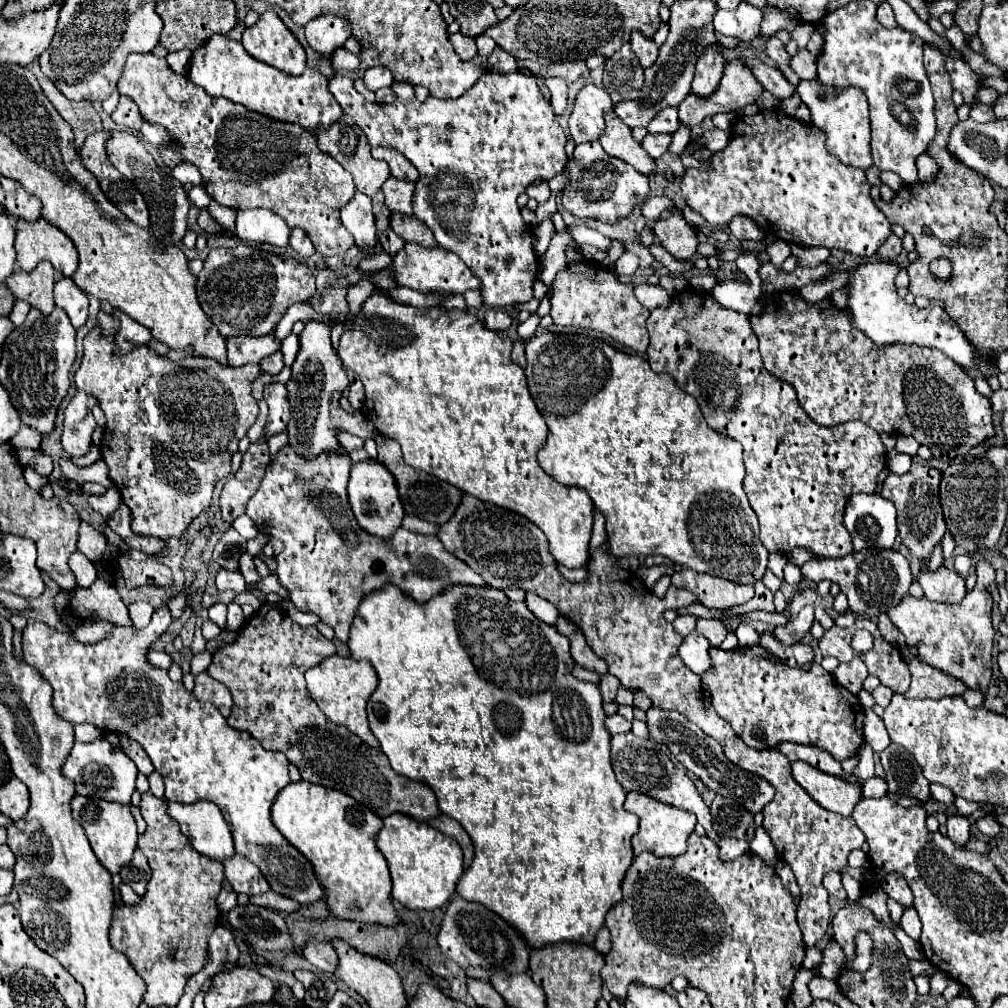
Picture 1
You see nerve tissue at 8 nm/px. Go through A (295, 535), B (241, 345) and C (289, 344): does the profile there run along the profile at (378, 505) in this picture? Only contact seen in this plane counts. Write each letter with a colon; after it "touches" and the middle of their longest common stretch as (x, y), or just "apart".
A: touches (355, 515)
B: apart
C: apart

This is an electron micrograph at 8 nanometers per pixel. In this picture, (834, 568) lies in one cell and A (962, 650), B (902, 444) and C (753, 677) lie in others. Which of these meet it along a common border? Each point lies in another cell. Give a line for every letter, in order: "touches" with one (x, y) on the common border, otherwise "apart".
A: touches (896, 605)
B: apart
C: apart

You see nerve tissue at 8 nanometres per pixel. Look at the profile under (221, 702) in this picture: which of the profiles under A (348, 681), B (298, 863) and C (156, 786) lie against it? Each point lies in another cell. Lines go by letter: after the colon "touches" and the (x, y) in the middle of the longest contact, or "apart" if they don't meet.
A: apart
B: touches (210, 703)
C: apart

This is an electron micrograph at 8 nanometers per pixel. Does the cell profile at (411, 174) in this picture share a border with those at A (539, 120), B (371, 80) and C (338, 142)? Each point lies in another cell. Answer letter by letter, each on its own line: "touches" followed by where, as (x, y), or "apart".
A: touches (403, 156)
B: apart
C: touches (381, 160)

